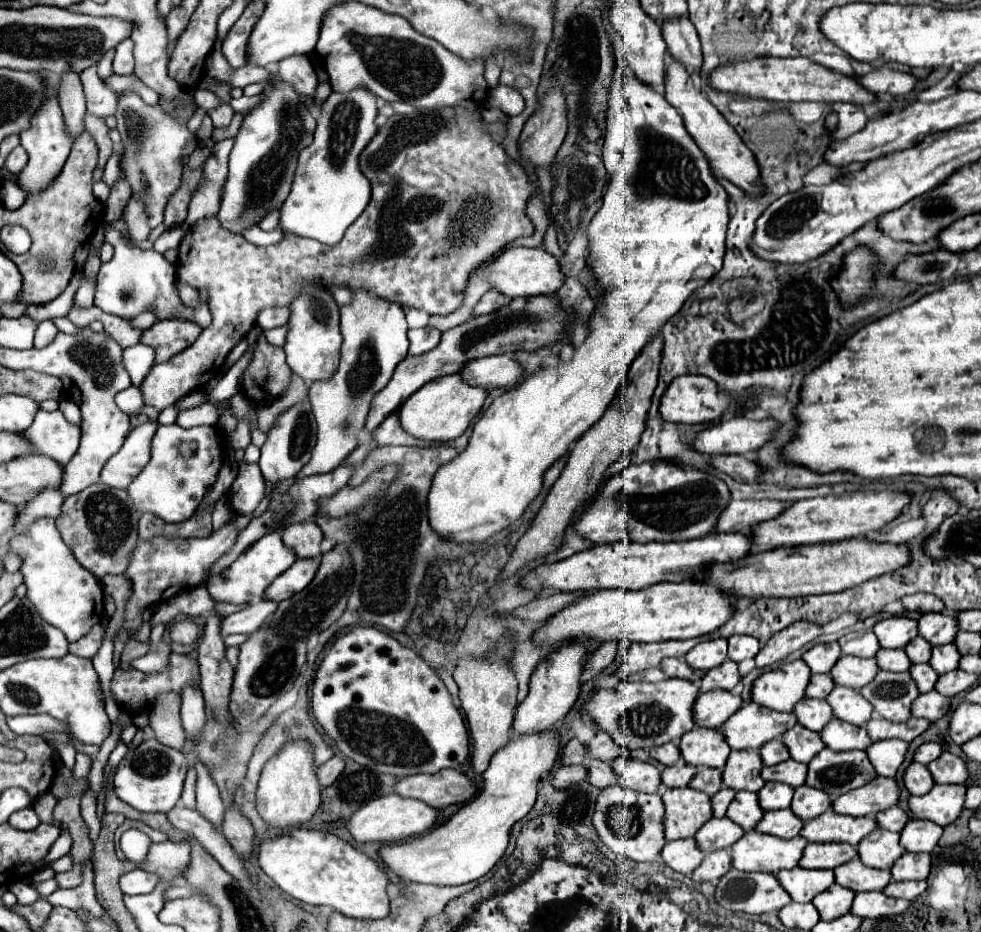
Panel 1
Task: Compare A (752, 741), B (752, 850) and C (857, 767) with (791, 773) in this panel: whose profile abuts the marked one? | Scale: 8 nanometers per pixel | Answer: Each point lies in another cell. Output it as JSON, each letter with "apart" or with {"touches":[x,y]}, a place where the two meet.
{"A":"apart","B":"apart","C":{"touches":[806,773]}}

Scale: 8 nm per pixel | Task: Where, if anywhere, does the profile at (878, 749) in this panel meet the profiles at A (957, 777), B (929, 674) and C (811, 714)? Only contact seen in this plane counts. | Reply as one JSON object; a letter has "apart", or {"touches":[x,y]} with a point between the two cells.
{"A":"apart","B":"apart","C":"apart"}

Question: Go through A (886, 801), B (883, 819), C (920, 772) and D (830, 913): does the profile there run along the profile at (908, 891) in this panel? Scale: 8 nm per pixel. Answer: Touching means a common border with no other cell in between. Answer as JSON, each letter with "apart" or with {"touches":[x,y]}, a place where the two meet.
{"A":"apart","B":"apart","C":"apart","D":"apart"}

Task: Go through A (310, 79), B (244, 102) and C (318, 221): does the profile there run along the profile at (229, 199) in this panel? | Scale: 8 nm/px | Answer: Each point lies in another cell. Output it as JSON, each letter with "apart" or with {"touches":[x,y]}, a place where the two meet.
{"A":{"touches":[292,87]},"B":{"touches":[260,101]},"C":{"touches":[296,163]}}

